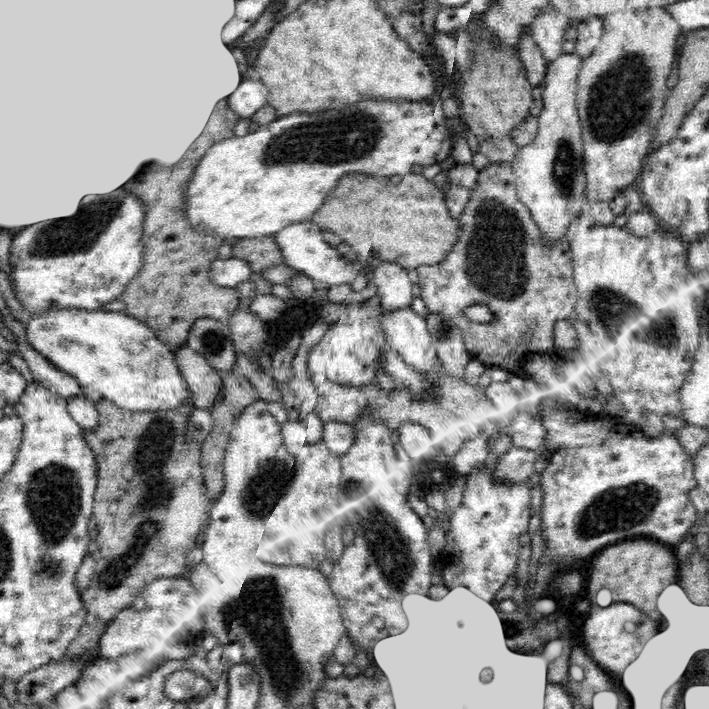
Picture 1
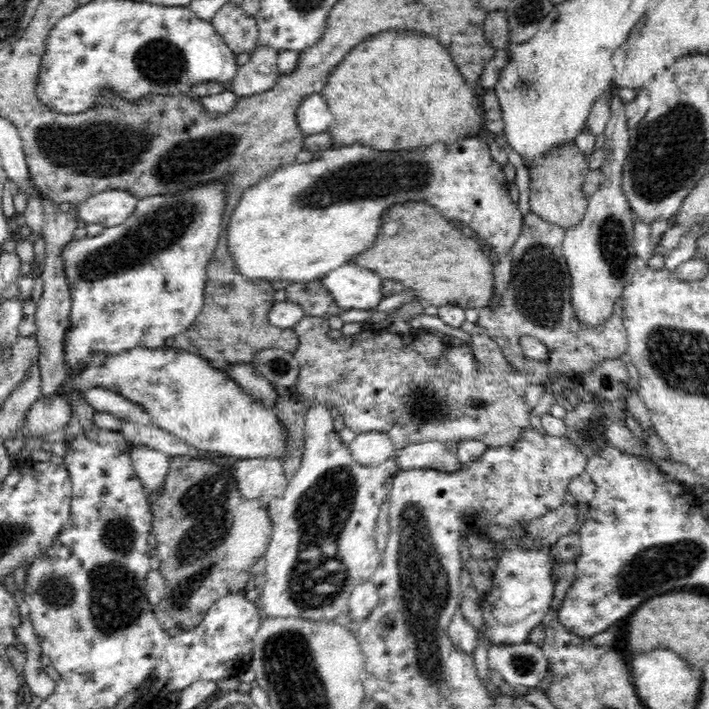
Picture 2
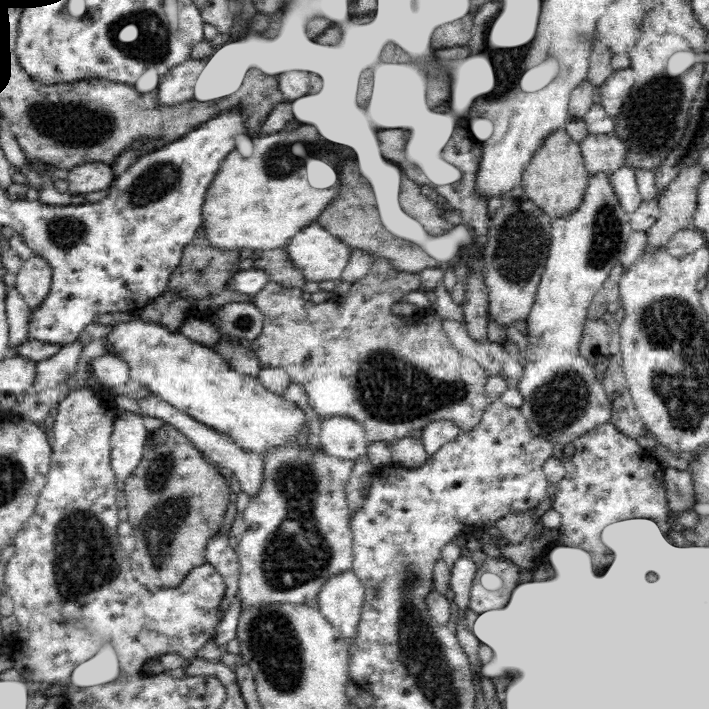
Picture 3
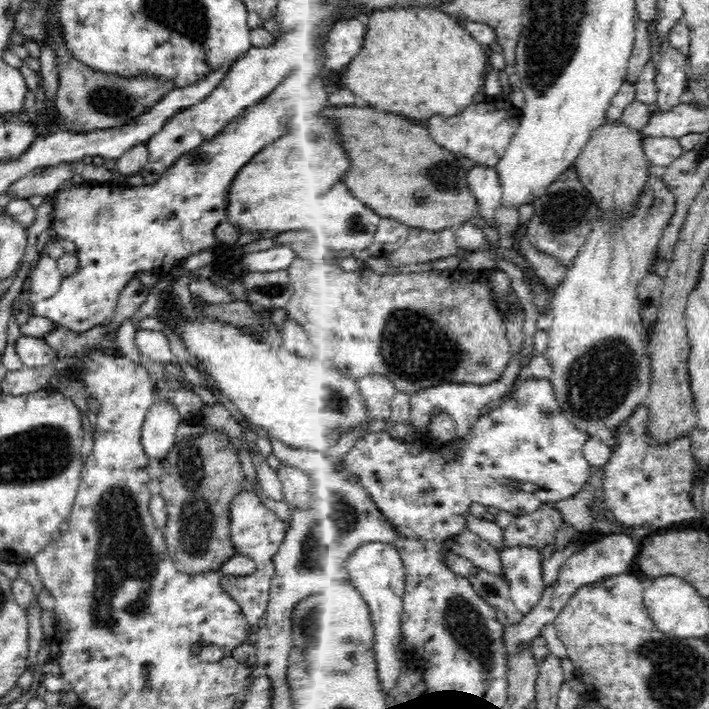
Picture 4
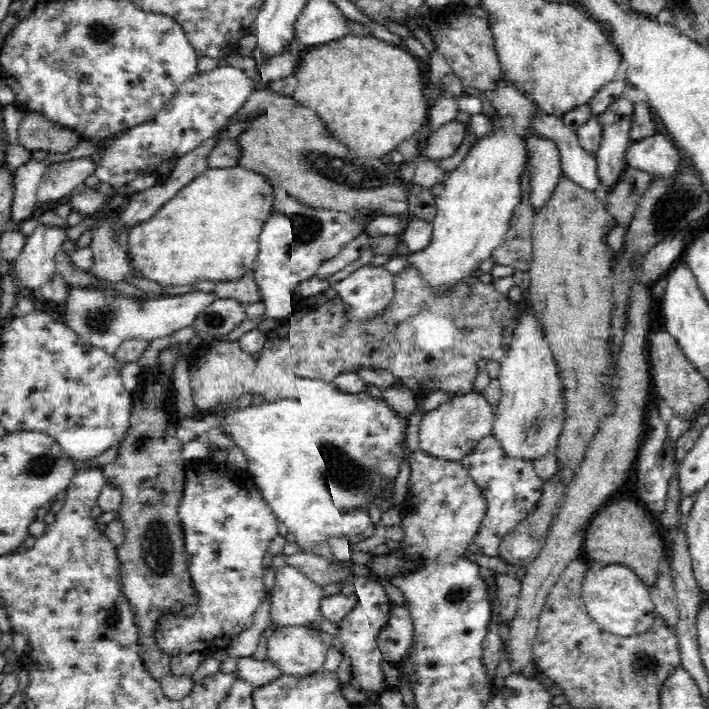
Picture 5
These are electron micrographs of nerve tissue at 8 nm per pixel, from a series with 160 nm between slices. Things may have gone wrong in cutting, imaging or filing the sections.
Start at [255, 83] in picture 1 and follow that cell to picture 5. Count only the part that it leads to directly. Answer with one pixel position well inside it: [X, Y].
[320, 22]

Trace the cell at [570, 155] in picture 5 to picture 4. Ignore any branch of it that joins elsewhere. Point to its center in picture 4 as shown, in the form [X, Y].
[661, 151]

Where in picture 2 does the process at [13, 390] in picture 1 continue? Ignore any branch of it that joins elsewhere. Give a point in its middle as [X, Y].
[47, 418]

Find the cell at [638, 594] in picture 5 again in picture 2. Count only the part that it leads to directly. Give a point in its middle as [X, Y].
[668, 686]

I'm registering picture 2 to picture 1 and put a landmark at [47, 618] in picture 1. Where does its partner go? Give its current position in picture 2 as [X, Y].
[122, 641]

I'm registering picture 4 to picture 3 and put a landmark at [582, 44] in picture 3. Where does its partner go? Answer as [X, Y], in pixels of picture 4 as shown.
[634, 20]

